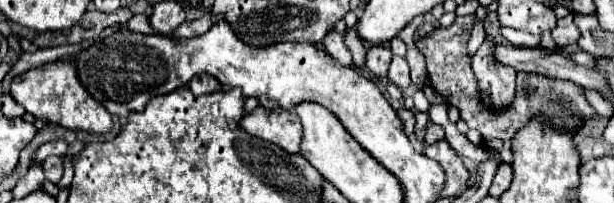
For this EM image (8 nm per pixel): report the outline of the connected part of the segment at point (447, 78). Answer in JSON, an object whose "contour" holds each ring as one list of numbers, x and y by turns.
{"contour":[[458,16,456,22,448,28,434,28,430,34,420,38,416,42,418,50,426,58,426,68,430,76,430,86,448,102,450,106,456,106,460,110,460,118,468,124,468,128,476,128,486,146,502,156,504,162,512,164,512,148,510,140,516,136,516,132,526,126,532,118,542,116,552,122,556,130,564,128,582,128,588,120,596,118,598,112,590,106,590,102,584,96,584,88,570,82,570,80,558,80,558,78,548,78,542,74,532,74,532,72,518,72,516,76,516,96,502,112,502,116,494,116,486,104,482,104,482,96,478,96,478,84,474,80,474,72,470,68,470,54,468,54,468,36,472,32,472,26,476,22,476,16]]}

